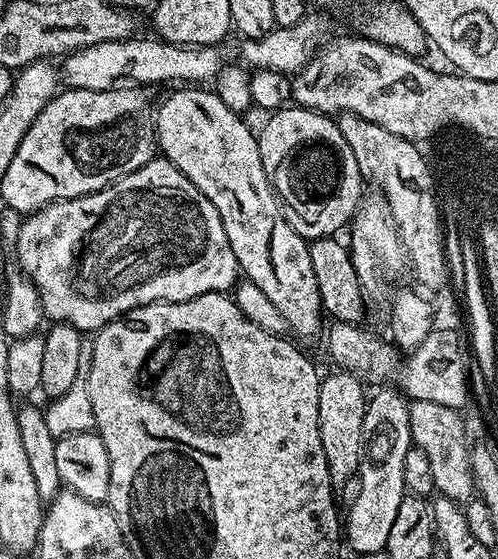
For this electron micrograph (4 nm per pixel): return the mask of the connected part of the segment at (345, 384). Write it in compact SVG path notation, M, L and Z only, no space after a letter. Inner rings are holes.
M334 371L331 377L320 381L320 443L324 443L324 455L328 459L330 481L342 487L357 478L364 456L365 413L368 393L362 390L363 382L349 371Z

